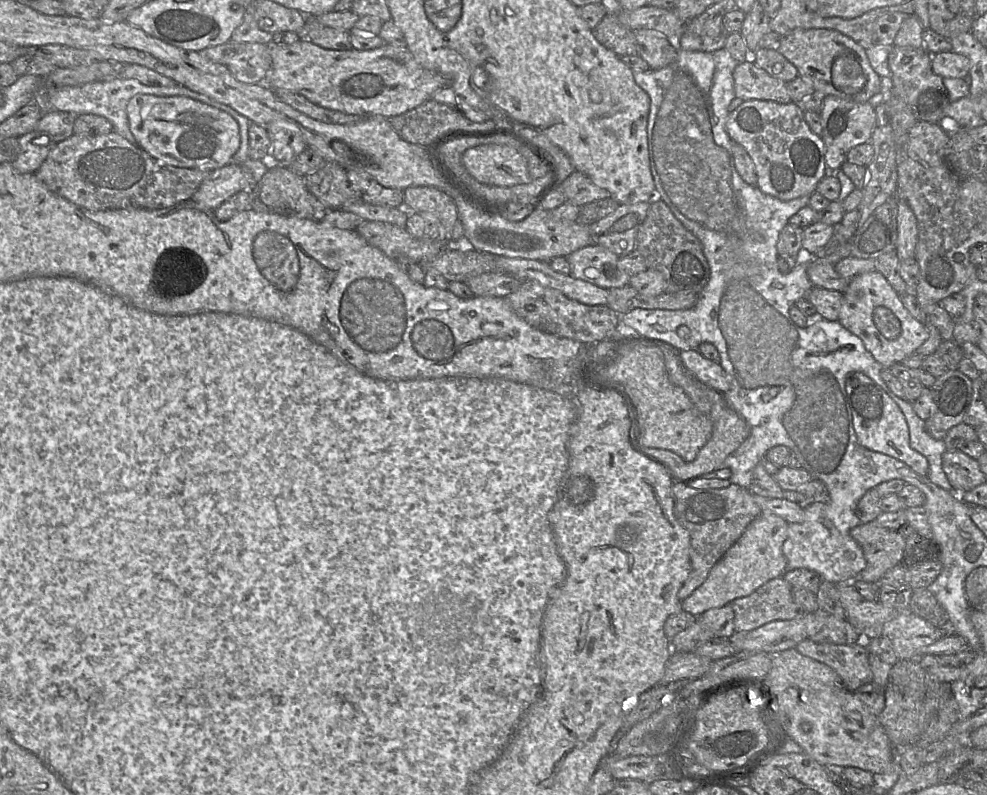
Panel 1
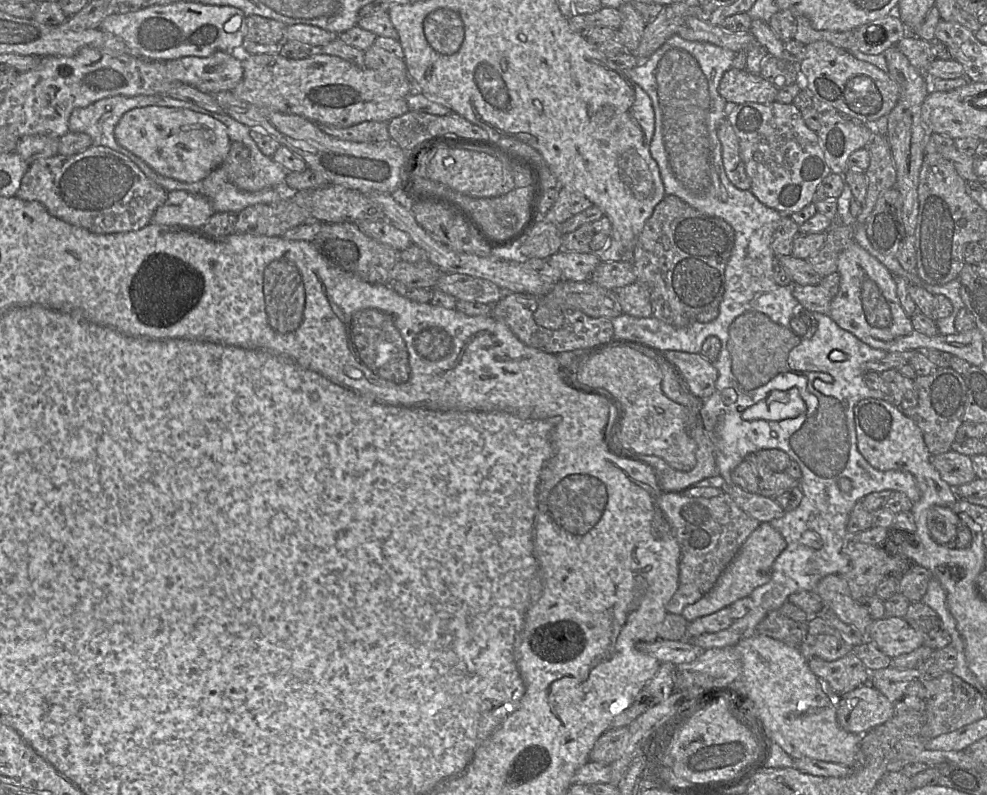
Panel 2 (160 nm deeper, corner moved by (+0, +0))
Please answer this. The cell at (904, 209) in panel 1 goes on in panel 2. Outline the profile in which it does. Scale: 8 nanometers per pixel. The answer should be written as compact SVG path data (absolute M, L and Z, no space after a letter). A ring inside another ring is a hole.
M897 45L889 48L883 54L888 66L888 74L900 88L898 102L888 114L887 138L897 171L896 188L900 192L903 201L902 220L905 233L907 236L913 236L919 213L918 186L920 171L925 156L925 147L929 134L931 134L923 124L921 108L925 98L931 91L931 83L923 72L920 72L909 62Z

